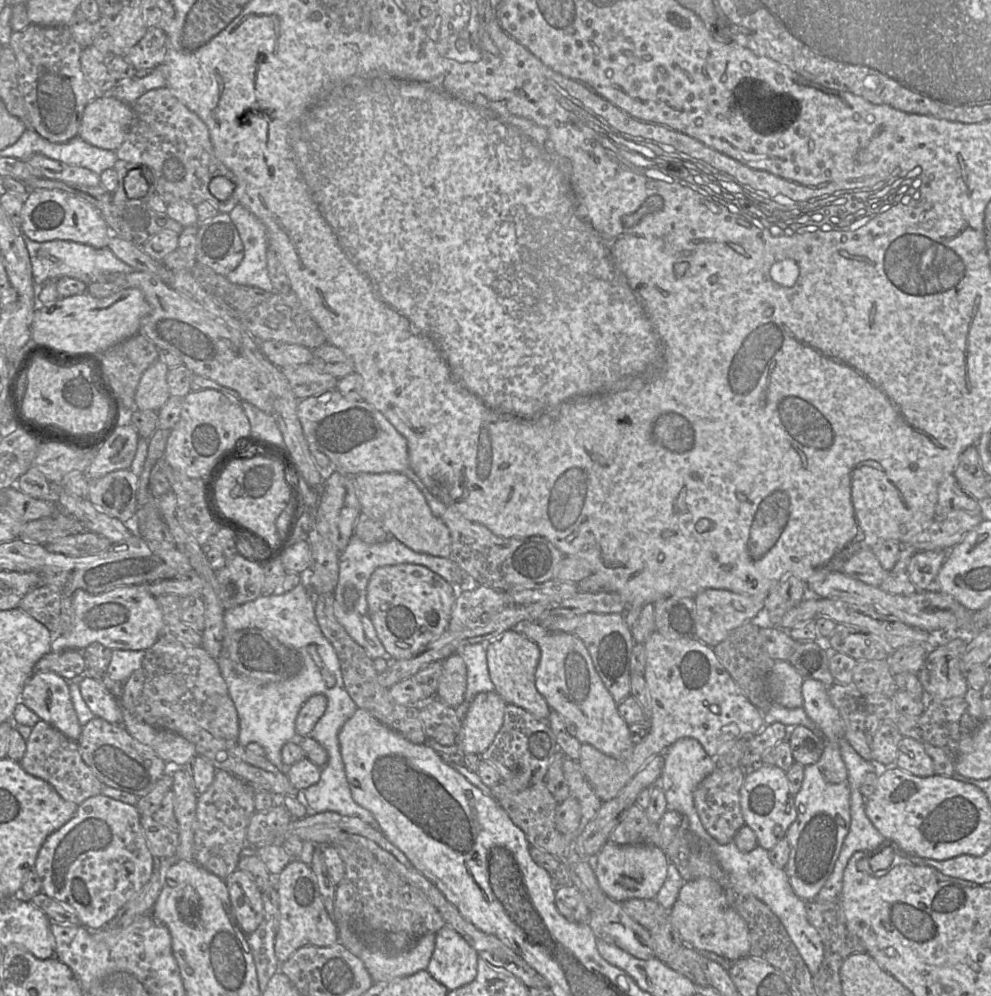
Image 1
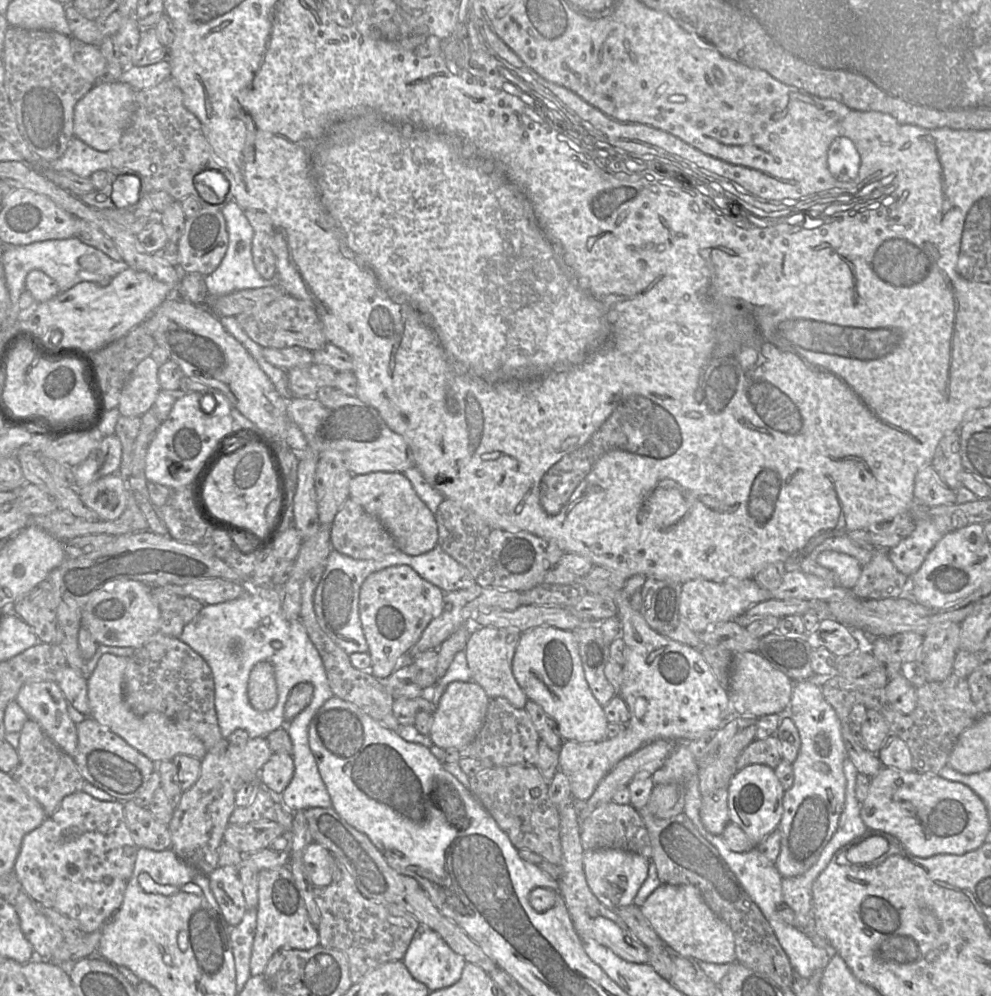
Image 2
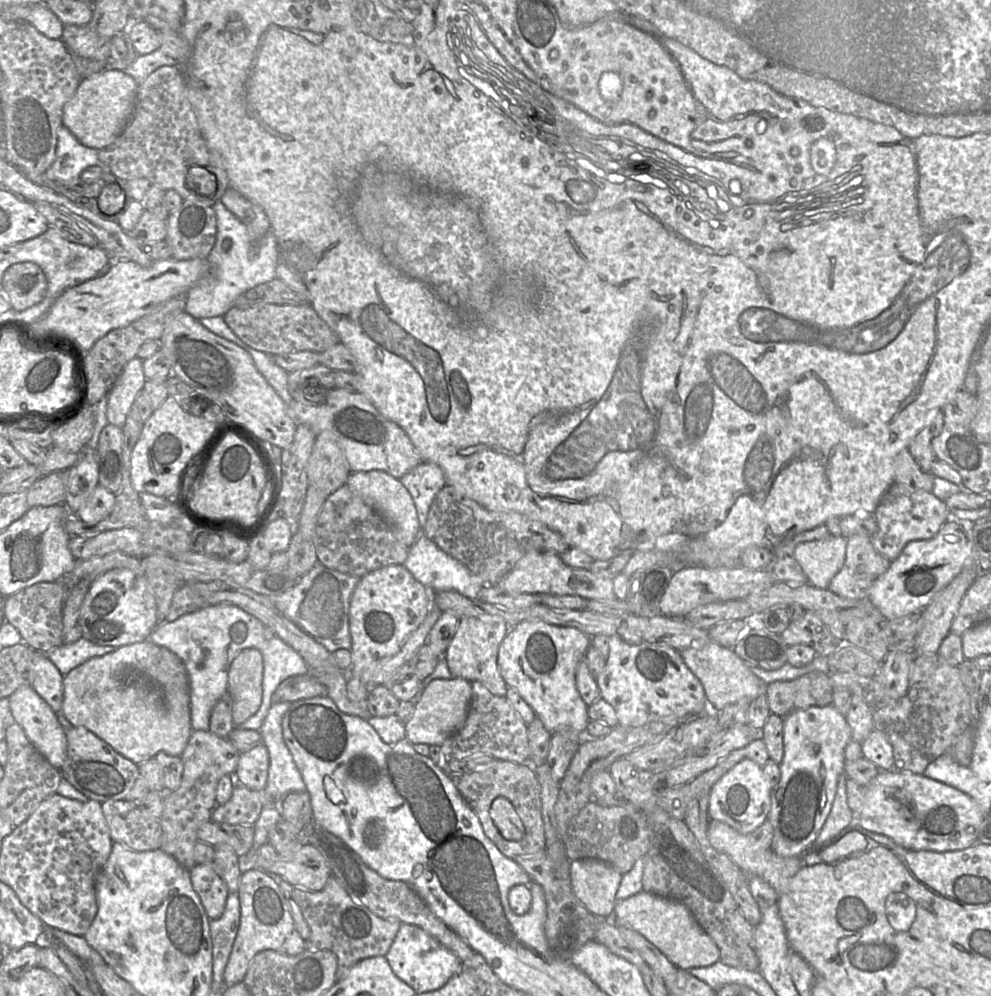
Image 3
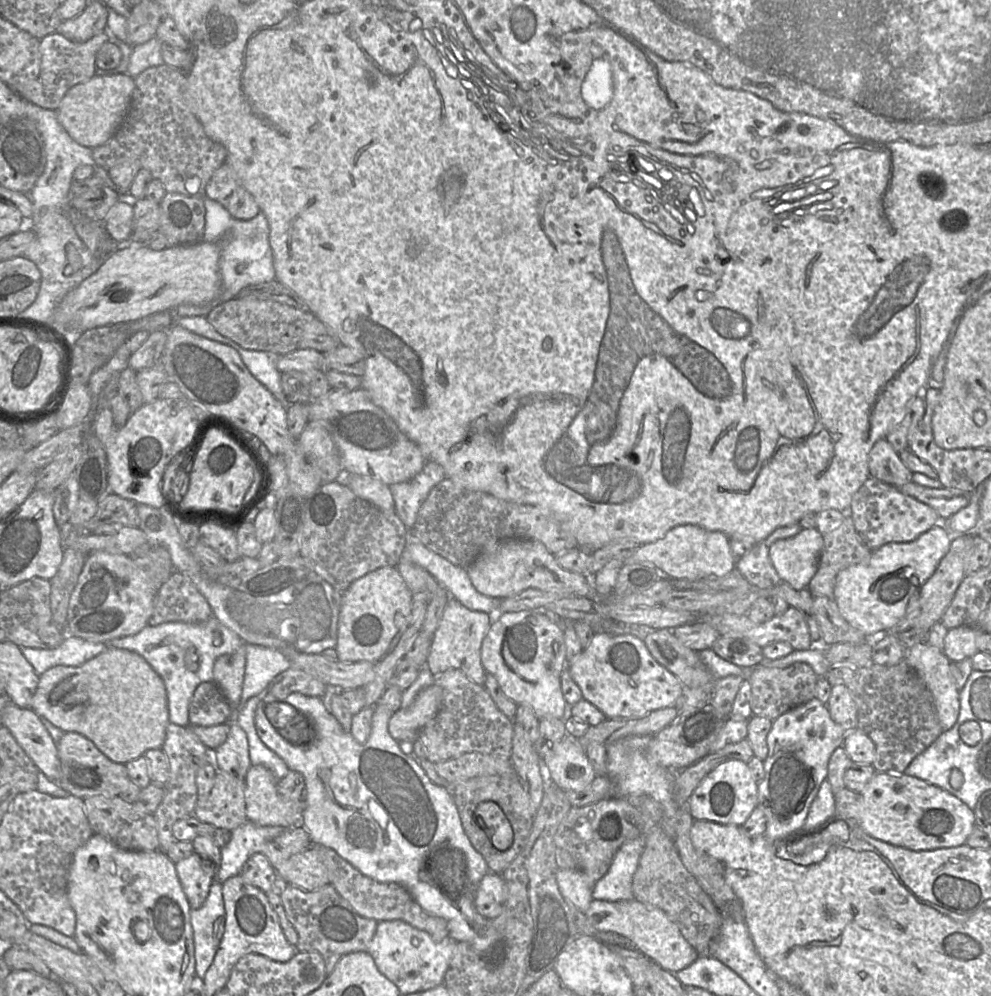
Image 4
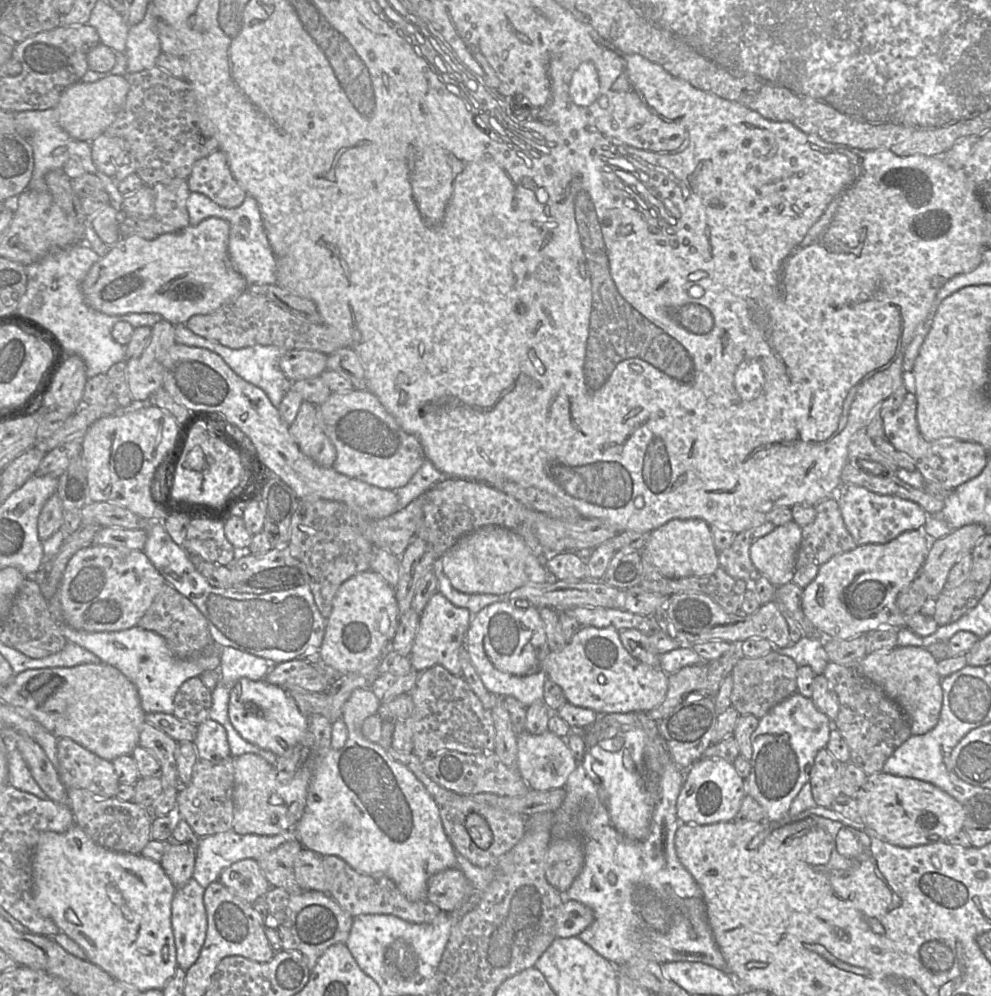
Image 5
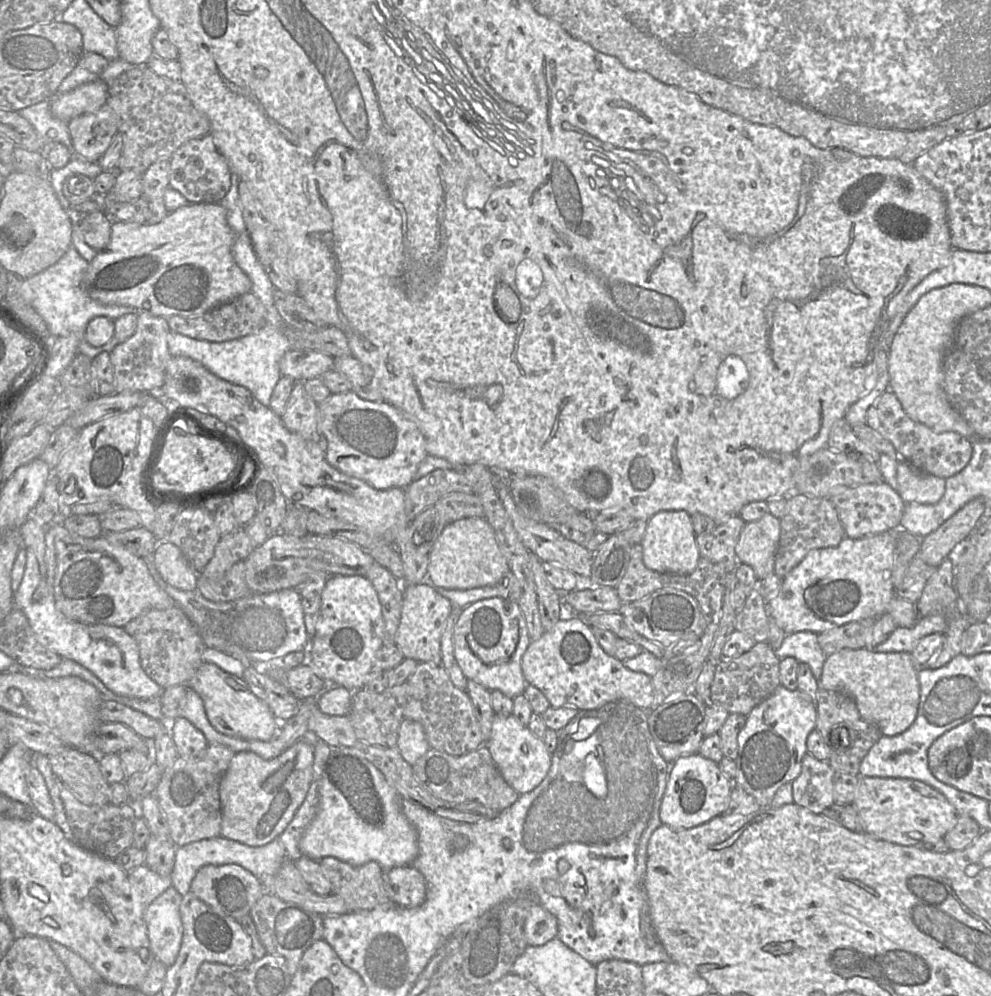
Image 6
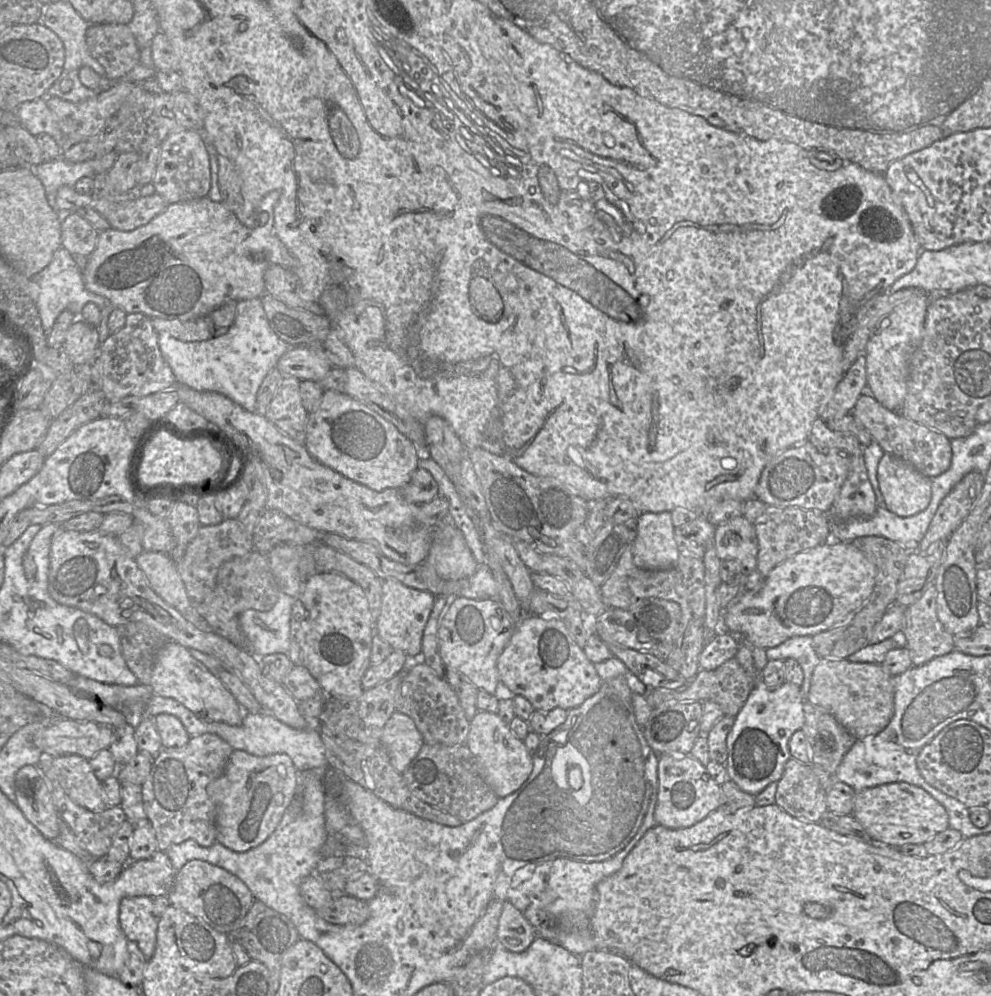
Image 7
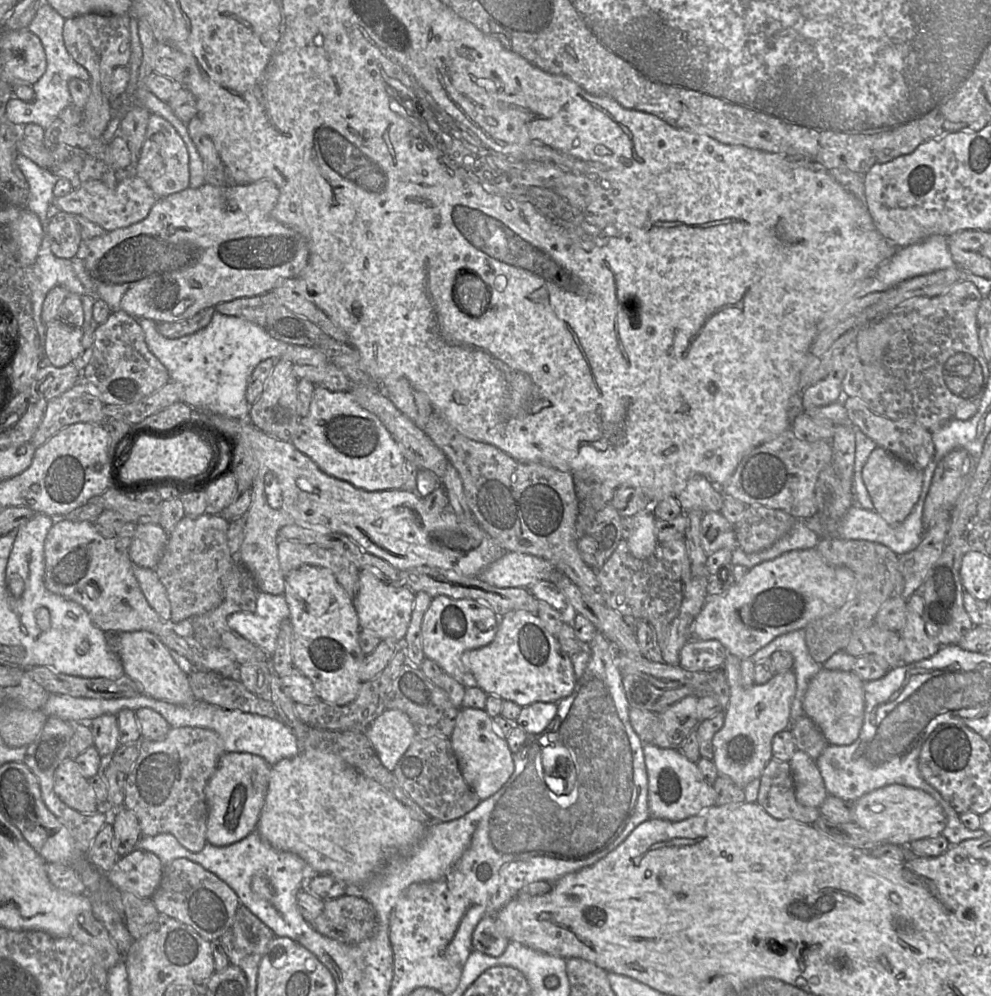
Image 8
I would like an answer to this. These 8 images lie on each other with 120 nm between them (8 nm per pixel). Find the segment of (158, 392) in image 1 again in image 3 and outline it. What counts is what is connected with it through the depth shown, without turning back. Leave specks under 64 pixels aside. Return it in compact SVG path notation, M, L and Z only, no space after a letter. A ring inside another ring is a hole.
M133 358L124 367L107 395L107 420L109 424L123 427L132 404L146 383L143 360Z

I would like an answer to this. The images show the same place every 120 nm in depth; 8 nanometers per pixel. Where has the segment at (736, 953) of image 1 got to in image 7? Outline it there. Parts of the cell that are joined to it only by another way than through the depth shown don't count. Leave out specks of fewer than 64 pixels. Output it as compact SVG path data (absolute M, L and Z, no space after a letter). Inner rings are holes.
M504 902L496 932L498 944L508 951L522 952L536 938L535 928L524 913L516 909L510 902Z

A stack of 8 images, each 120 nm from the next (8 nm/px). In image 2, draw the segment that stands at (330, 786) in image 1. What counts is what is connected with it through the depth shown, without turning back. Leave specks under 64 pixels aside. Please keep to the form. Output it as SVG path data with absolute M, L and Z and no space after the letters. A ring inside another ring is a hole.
M298 716L292 721L287 721L282 727L292 742L290 755L294 763L293 777L281 794L273 795L277 797L277 802L292 811L316 807L332 808L330 795L319 773L314 756L306 755L303 745L296 745L294 742L291 729L297 718Z

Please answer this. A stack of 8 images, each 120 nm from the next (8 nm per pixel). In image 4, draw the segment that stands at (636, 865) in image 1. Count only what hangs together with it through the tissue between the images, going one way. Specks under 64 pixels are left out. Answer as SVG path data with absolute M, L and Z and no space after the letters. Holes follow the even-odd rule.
M559 869L557 872L557 883L561 894L583 913L594 900L592 890L595 882L587 874L578 870Z

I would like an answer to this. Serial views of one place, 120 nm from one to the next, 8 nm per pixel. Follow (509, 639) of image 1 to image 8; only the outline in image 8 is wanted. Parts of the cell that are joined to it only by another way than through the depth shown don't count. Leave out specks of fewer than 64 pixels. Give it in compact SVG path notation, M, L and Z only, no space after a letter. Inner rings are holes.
M360 569L359 587L353 597L361 628L373 631L381 640L404 640L414 607L415 592L408 587L393 586L374 573Z

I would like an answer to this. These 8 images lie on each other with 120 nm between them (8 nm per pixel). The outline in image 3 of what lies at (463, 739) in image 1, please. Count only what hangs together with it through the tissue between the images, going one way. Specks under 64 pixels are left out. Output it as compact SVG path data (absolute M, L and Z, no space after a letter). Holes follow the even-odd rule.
M463 678L436 679L423 690L411 718L405 723L406 739L412 744L441 745L464 724L472 699L472 682Z

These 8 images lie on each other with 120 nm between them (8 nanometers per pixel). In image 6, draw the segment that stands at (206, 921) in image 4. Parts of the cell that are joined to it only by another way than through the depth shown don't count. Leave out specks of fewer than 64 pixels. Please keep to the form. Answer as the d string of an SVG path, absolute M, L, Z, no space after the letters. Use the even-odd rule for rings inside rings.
M171 886L150 903L143 916L154 956L167 967L176 959L183 937L179 913L182 898Z

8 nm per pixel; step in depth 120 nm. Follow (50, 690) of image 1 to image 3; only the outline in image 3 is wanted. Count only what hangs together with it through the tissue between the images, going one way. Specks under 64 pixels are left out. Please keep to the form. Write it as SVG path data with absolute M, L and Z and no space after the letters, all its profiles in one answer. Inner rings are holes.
M28 684L9 696L9 707L15 723L19 724L35 748L57 769L62 769L67 756L67 734L58 721L56 712Z

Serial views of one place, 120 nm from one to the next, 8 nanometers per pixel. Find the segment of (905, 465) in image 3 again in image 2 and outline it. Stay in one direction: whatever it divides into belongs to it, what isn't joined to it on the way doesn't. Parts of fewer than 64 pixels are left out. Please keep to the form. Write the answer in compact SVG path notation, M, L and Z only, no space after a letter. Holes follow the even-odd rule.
M931 465L923 467L916 474L914 496L928 507L957 503L955 491L942 481Z

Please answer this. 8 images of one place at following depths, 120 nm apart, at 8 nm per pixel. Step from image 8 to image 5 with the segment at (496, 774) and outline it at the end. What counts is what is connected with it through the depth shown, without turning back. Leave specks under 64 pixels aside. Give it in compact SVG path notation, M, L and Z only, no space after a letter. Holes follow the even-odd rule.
M524 730L518 734L517 745L517 771L531 790L562 789L569 775L578 766L578 761L566 741L549 731L544 734L534 735Z

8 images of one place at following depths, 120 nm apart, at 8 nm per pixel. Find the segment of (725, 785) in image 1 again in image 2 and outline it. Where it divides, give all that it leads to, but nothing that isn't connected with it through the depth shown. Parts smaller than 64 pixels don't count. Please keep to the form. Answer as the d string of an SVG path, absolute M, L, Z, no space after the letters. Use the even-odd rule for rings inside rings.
M727 787L702 797L700 817L704 827L710 833L721 836L727 824L730 823Z

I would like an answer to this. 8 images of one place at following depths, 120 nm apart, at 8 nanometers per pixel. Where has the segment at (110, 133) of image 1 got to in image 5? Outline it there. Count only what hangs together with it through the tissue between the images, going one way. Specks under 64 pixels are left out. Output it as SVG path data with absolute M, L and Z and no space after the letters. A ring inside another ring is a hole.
M109 75L94 82L79 81L69 86L55 106L56 120L69 136L76 140L92 142L110 127L123 107L129 84L126 76Z

